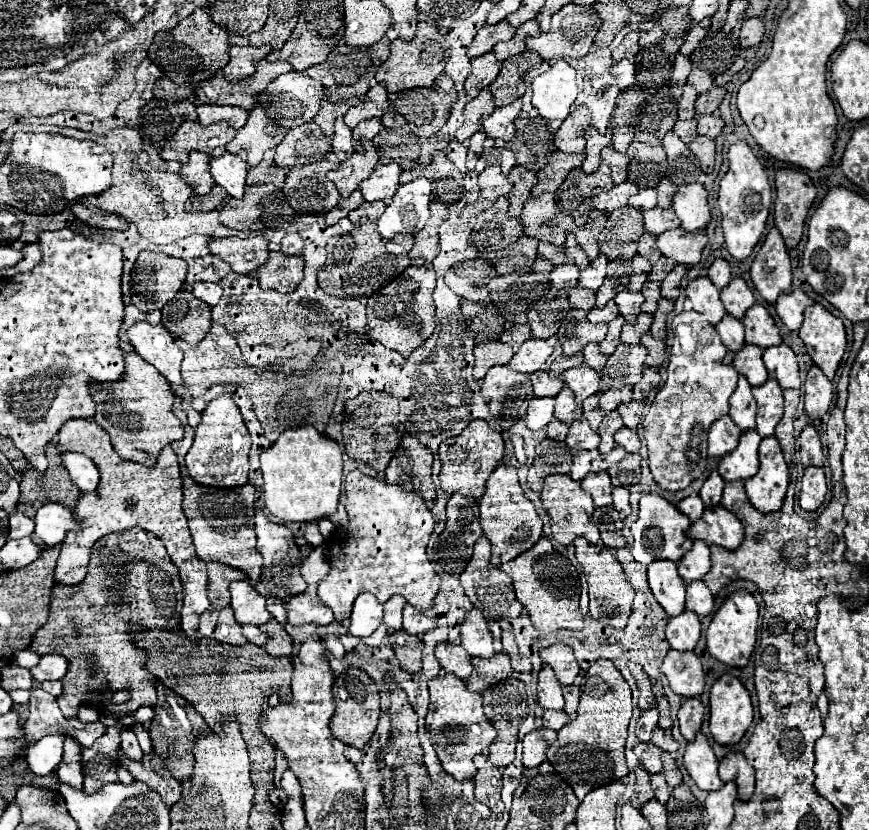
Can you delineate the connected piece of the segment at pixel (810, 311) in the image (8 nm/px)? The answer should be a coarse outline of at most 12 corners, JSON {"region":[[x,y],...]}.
{"region":[[821,303],[805,309],[799,337],[833,379],[847,347],[845,325]]}

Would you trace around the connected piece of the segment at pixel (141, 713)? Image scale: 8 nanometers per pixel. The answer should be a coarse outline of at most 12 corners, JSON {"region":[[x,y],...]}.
{"region":[[141,707],[131,717],[119,717],[123,723],[145,723],[153,717],[153,707]]}

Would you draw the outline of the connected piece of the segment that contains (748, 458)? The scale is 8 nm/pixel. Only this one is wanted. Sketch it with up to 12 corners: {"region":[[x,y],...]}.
{"region":[[743,431],[737,447],[719,459],[725,481],[759,471],[761,435]]}

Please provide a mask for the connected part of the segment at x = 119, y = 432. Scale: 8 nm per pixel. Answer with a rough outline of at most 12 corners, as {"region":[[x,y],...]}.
{"region":[[135,351],[93,381],[93,421],[123,459],[153,467],[183,437],[169,381]]}

